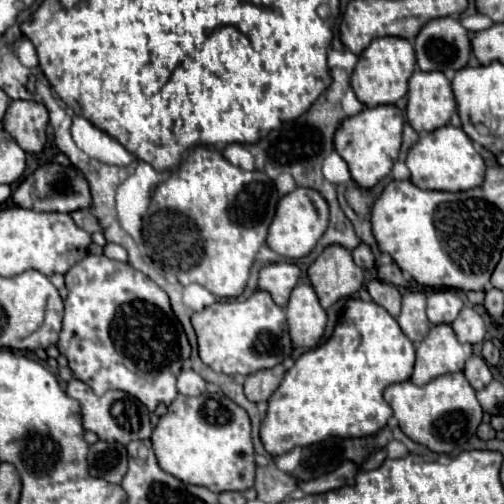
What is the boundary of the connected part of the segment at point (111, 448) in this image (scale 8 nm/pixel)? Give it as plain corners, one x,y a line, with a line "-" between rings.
97,440
89,446
87,464
91,476
103,478
109,484
121,484
127,472
127,450
123,444

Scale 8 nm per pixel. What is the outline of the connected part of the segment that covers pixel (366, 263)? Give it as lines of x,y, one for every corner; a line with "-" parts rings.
359,244
355,250
351,250
353,254
353,260
355,264
361,268
361,270
371,270
375,266
375,260
373,260
373,254
369,250
367,244

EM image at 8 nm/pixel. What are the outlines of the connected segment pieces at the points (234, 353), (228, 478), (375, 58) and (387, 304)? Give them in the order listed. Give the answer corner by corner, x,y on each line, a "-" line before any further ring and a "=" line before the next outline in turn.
257,290
243,302
217,302
203,312
191,316
191,324
199,342
199,358
215,372
223,374
253,374
261,368
281,364
291,354
285,312
263,290
=
221,392
197,398
179,394
153,428
151,442
159,468
185,484
203,486
215,494
227,490
243,492
253,486
255,452
251,444
249,416
=
385,36
375,38
367,50
359,54
359,60
355,64
355,70
351,74
351,88
355,96
365,106
379,106
379,104
395,104
399,98
407,94
407,82
415,70
415,52
409,40
=
373,280
373,282
367,284
367,290
369,290
373,302
383,306
391,316
399,314
399,310
401,310
401,292
393,284

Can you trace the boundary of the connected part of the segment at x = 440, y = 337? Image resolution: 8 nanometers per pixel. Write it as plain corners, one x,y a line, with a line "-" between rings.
437,324
417,346
417,360
411,382
423,386
435,376
459,372
463,370
463,364
469,356
471,344
459,344
449,324

